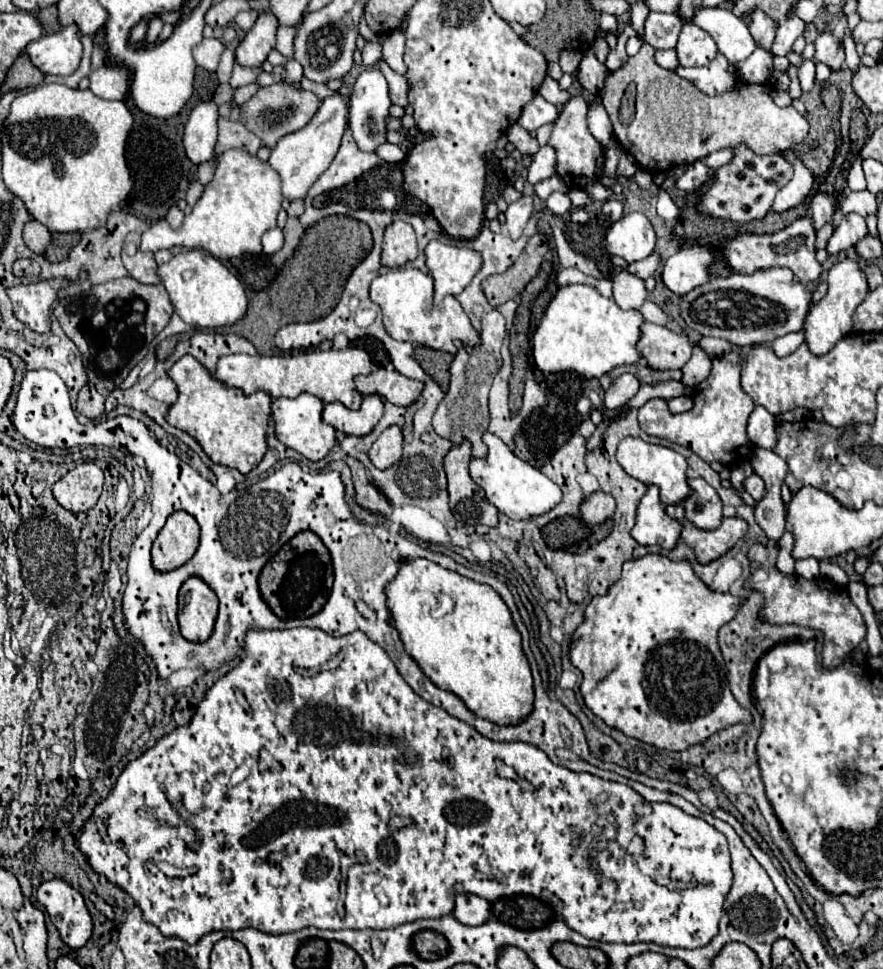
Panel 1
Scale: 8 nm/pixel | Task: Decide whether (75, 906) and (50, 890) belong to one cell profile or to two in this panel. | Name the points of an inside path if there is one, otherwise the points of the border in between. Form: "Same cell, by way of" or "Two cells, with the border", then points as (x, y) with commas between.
Same cell, by way of (74, 908)

